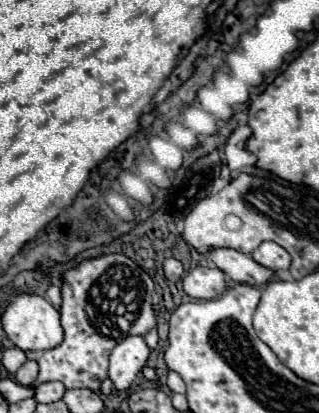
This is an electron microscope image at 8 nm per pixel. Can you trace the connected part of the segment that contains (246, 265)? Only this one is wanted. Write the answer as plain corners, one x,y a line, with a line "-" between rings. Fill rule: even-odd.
213,248
207,252
207,256
221,272
225,272
235,282
261,286
273,278
273,272
269,268
255,264
255,260
251,256
231,250
231,248
-
255,274
257,274
257,278
255,278

